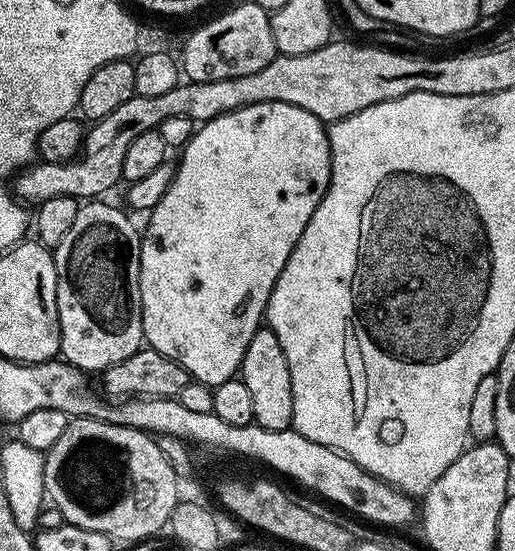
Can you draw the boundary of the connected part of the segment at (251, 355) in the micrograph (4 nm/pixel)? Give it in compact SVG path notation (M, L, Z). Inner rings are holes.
M261 325L254 333L254 337L250 337L250 345L246 345L246 353L239 374L253 398L253 422L264 429L289 430L294 417L290 365L286 365L286 353L282 353L282 345L278 345L278 337L272 332L271 327Z

